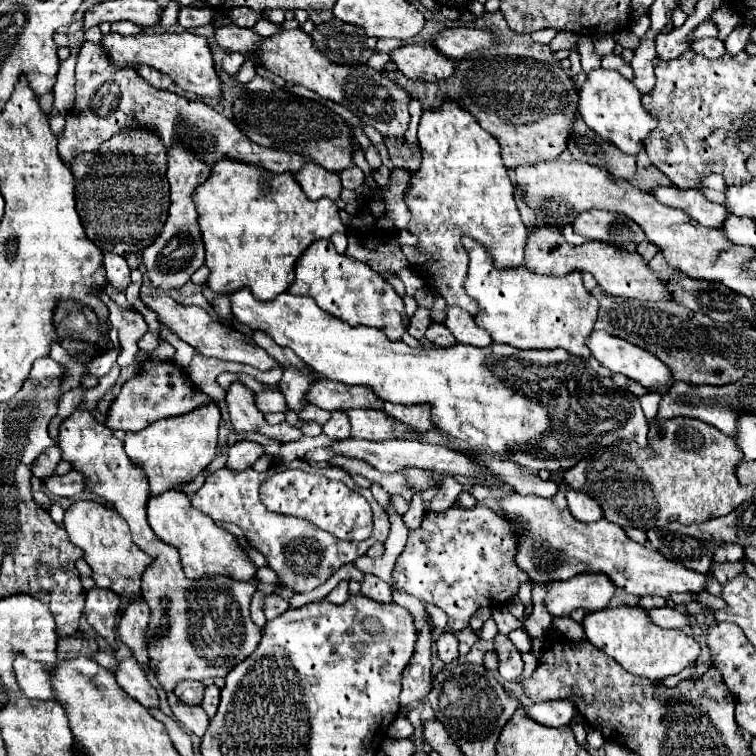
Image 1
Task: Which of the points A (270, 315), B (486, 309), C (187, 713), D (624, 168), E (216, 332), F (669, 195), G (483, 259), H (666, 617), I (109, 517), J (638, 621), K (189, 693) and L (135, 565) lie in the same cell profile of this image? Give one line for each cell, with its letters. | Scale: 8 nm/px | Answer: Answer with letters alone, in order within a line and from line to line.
A
B G
C
D
E
F
H
I L
J
K

